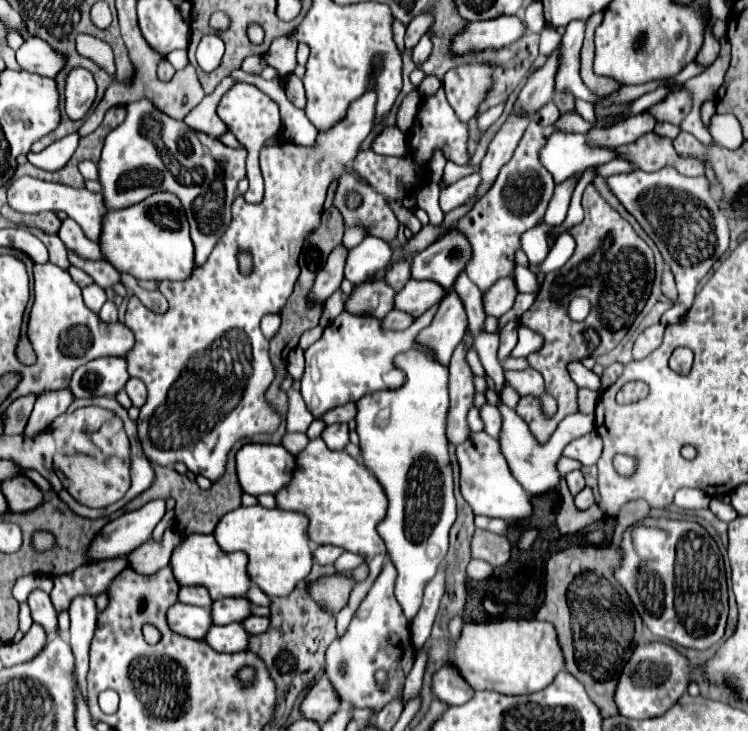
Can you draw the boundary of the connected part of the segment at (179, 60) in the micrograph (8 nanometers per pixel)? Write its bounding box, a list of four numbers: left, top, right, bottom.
[168,50,188,70]

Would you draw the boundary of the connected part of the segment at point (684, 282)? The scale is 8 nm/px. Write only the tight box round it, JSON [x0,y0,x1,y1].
[606,166,730,326]

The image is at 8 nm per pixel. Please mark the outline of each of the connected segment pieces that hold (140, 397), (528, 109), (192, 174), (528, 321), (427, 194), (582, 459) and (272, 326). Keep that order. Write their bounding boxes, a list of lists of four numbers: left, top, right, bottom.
[[126,378,146,408],[514,46,560,114],[98,100,248,266],[516,184,654,442],[416,180,444,226],[564,432,602,466],[262,314,280,340]]

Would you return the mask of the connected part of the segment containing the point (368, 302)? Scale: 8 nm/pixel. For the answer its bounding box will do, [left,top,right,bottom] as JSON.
[344,280,396,320]

